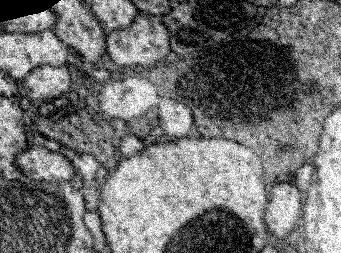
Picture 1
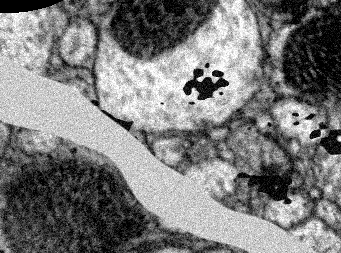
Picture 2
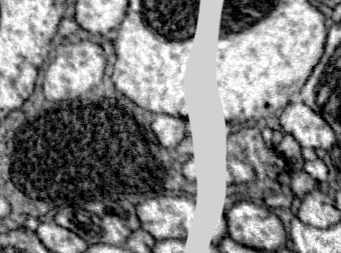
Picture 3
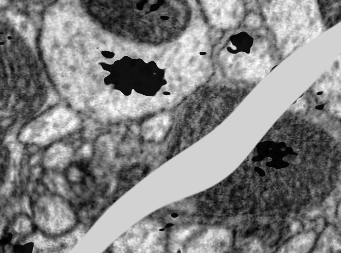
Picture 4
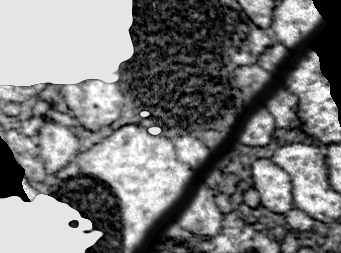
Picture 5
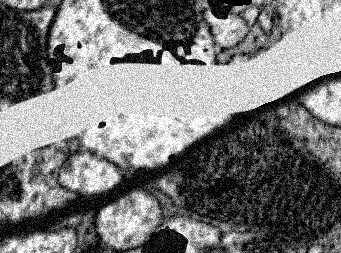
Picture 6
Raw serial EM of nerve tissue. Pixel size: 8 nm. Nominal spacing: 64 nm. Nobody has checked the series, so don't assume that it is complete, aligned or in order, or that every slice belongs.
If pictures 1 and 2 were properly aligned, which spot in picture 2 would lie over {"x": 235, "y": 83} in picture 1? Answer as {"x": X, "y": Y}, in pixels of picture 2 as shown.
{"x": 77, "y": 218}

